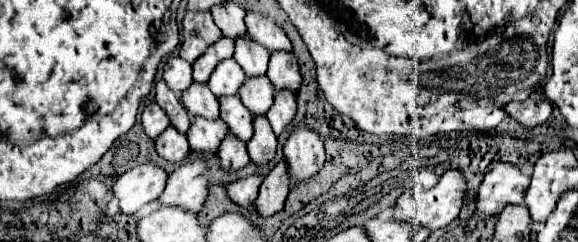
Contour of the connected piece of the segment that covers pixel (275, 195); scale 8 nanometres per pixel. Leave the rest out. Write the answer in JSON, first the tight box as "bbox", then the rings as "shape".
{"bbox":[257,159,289,215],"shape":[[[281,159],[269,175],[263,179],[259,187],[259,197],[257,197],[257,211],[261,215],[275,215],[277,211],[283,209],[283,201],[289,193],[289,169],[285,165],[285,159]]]}

